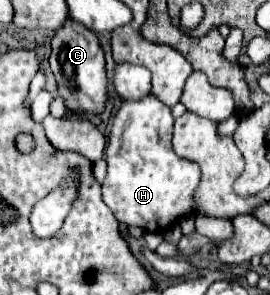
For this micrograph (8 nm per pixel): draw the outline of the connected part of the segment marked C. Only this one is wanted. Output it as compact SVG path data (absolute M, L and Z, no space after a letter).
M68 16L64 26L52 36L52 54L50 68L58 82L58 94L66 100L66 108L74 112L98 114L106 104L106 68L104 68L104 50L98 42L98 36L92 30L84 30L80 22L72 22Z

